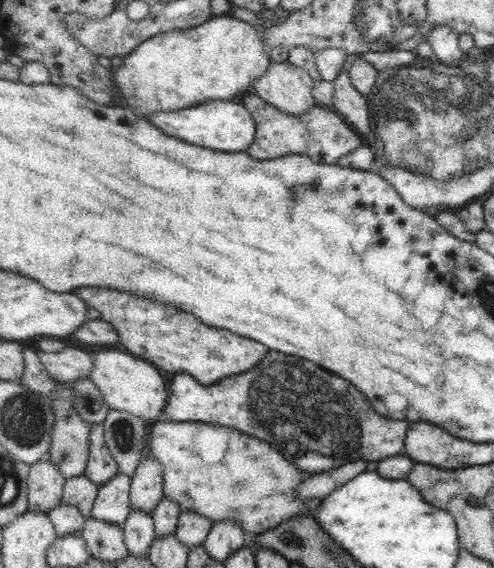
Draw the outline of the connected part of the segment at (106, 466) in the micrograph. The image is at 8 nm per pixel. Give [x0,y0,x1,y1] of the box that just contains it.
[86,423,120,486]

